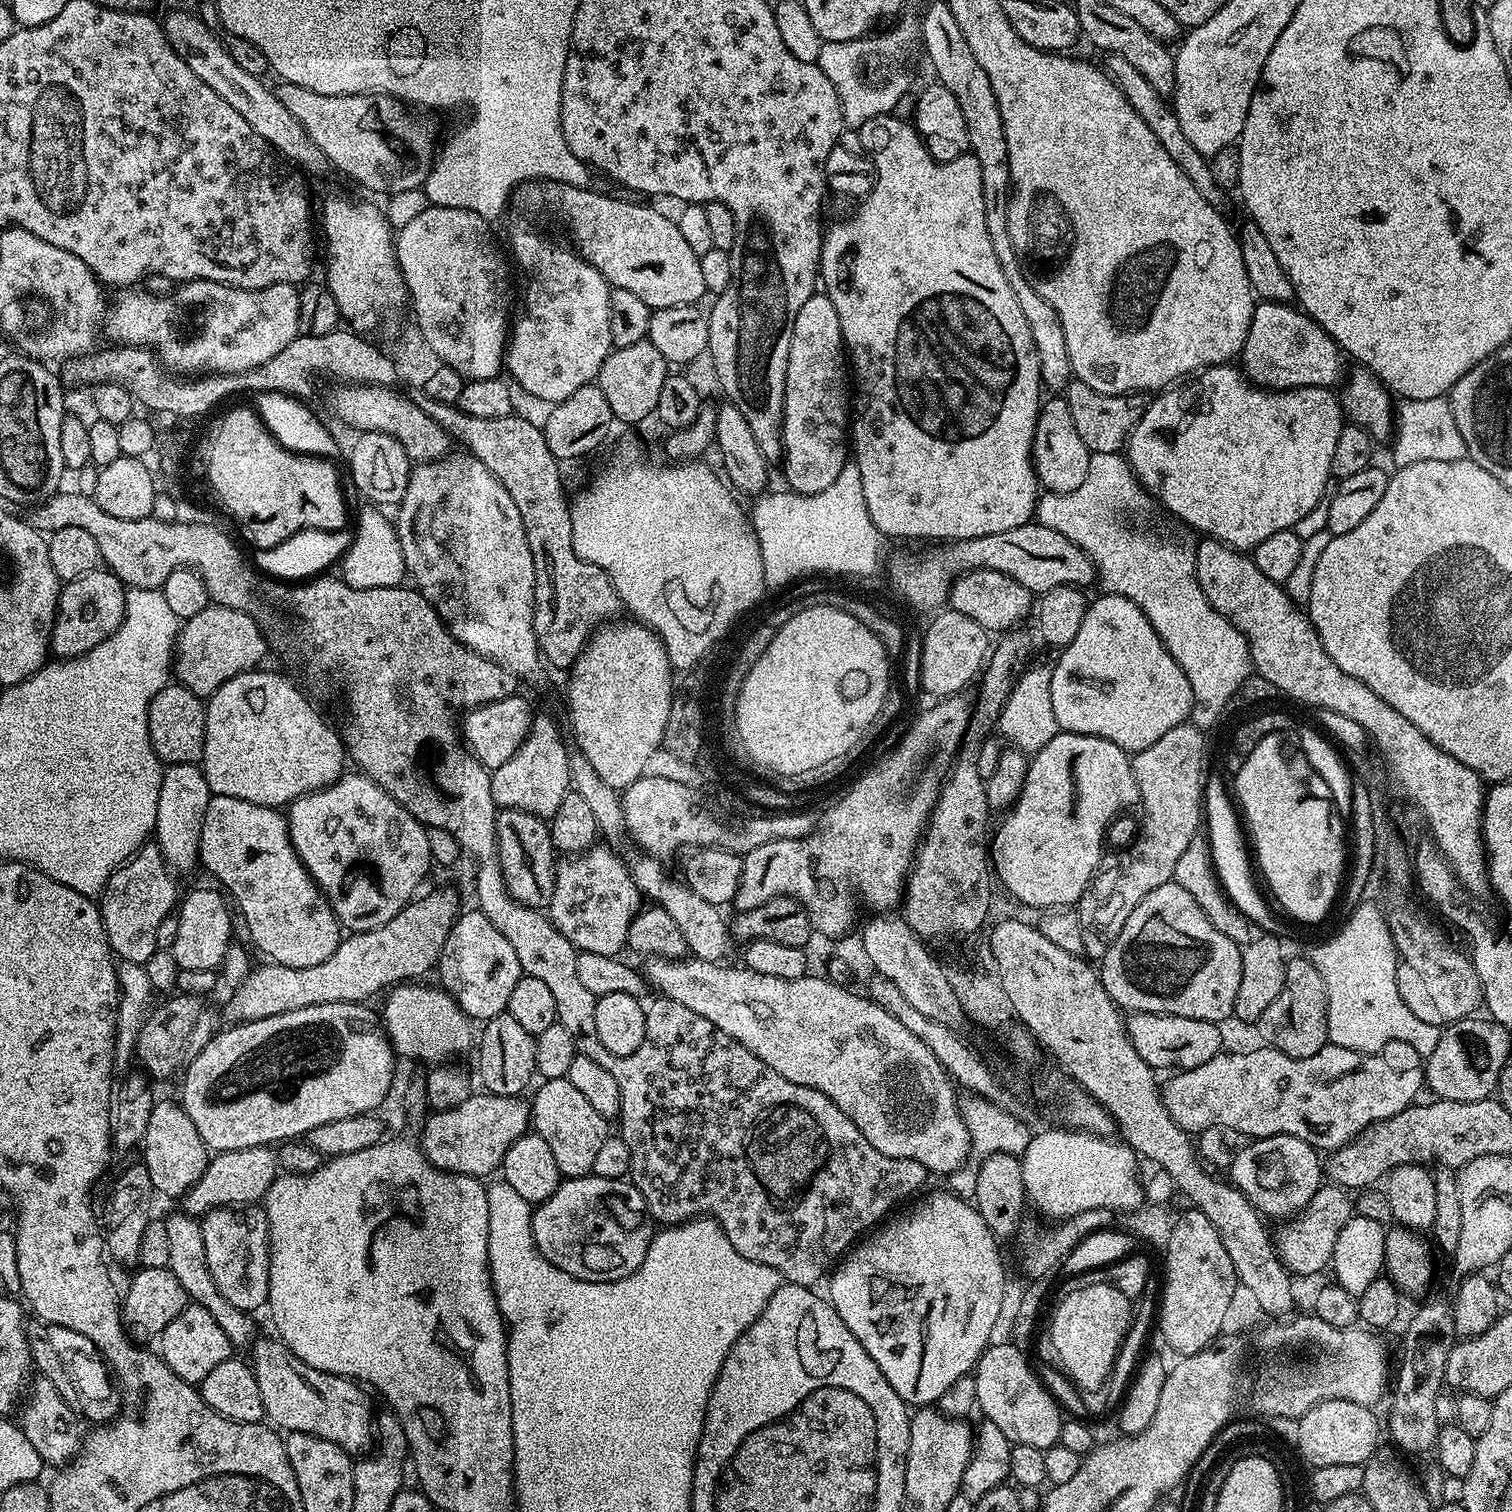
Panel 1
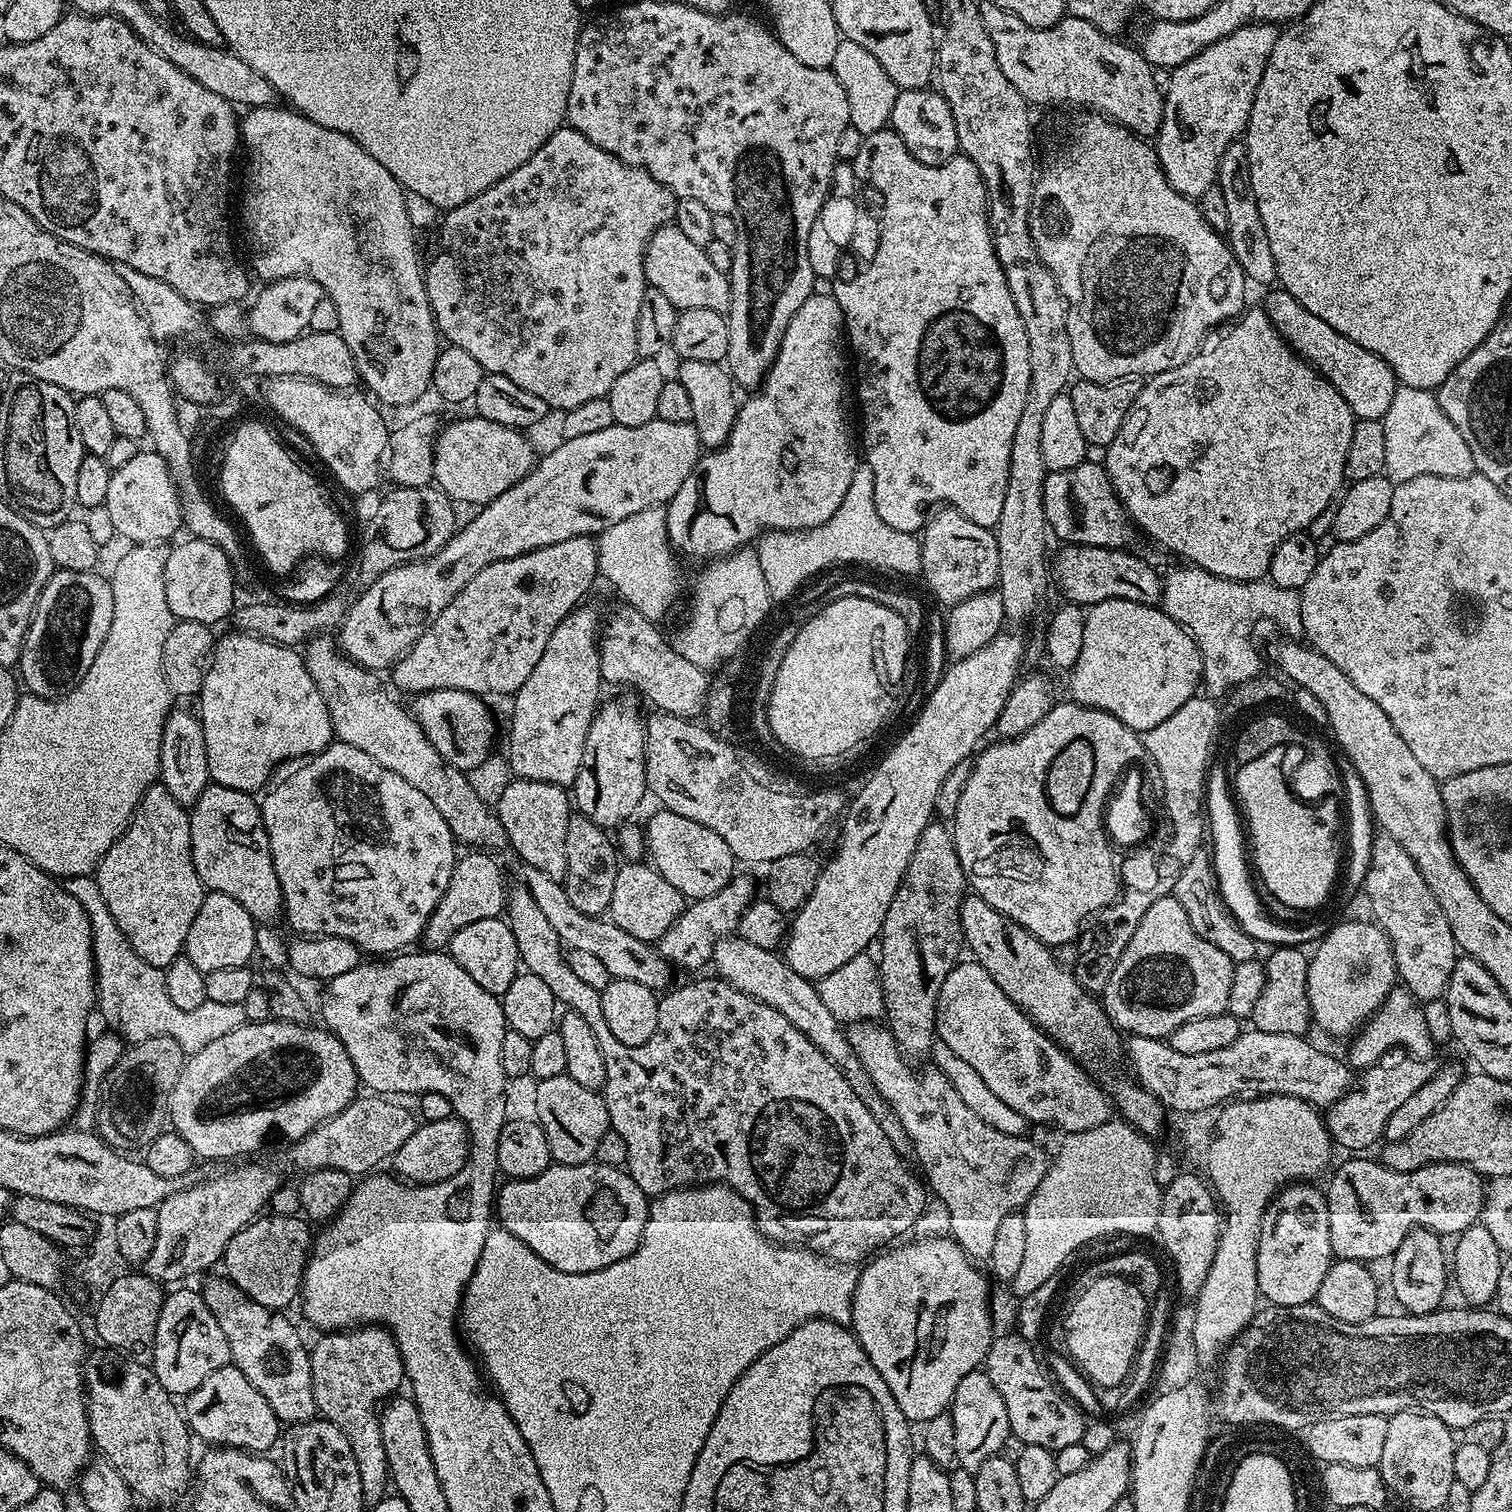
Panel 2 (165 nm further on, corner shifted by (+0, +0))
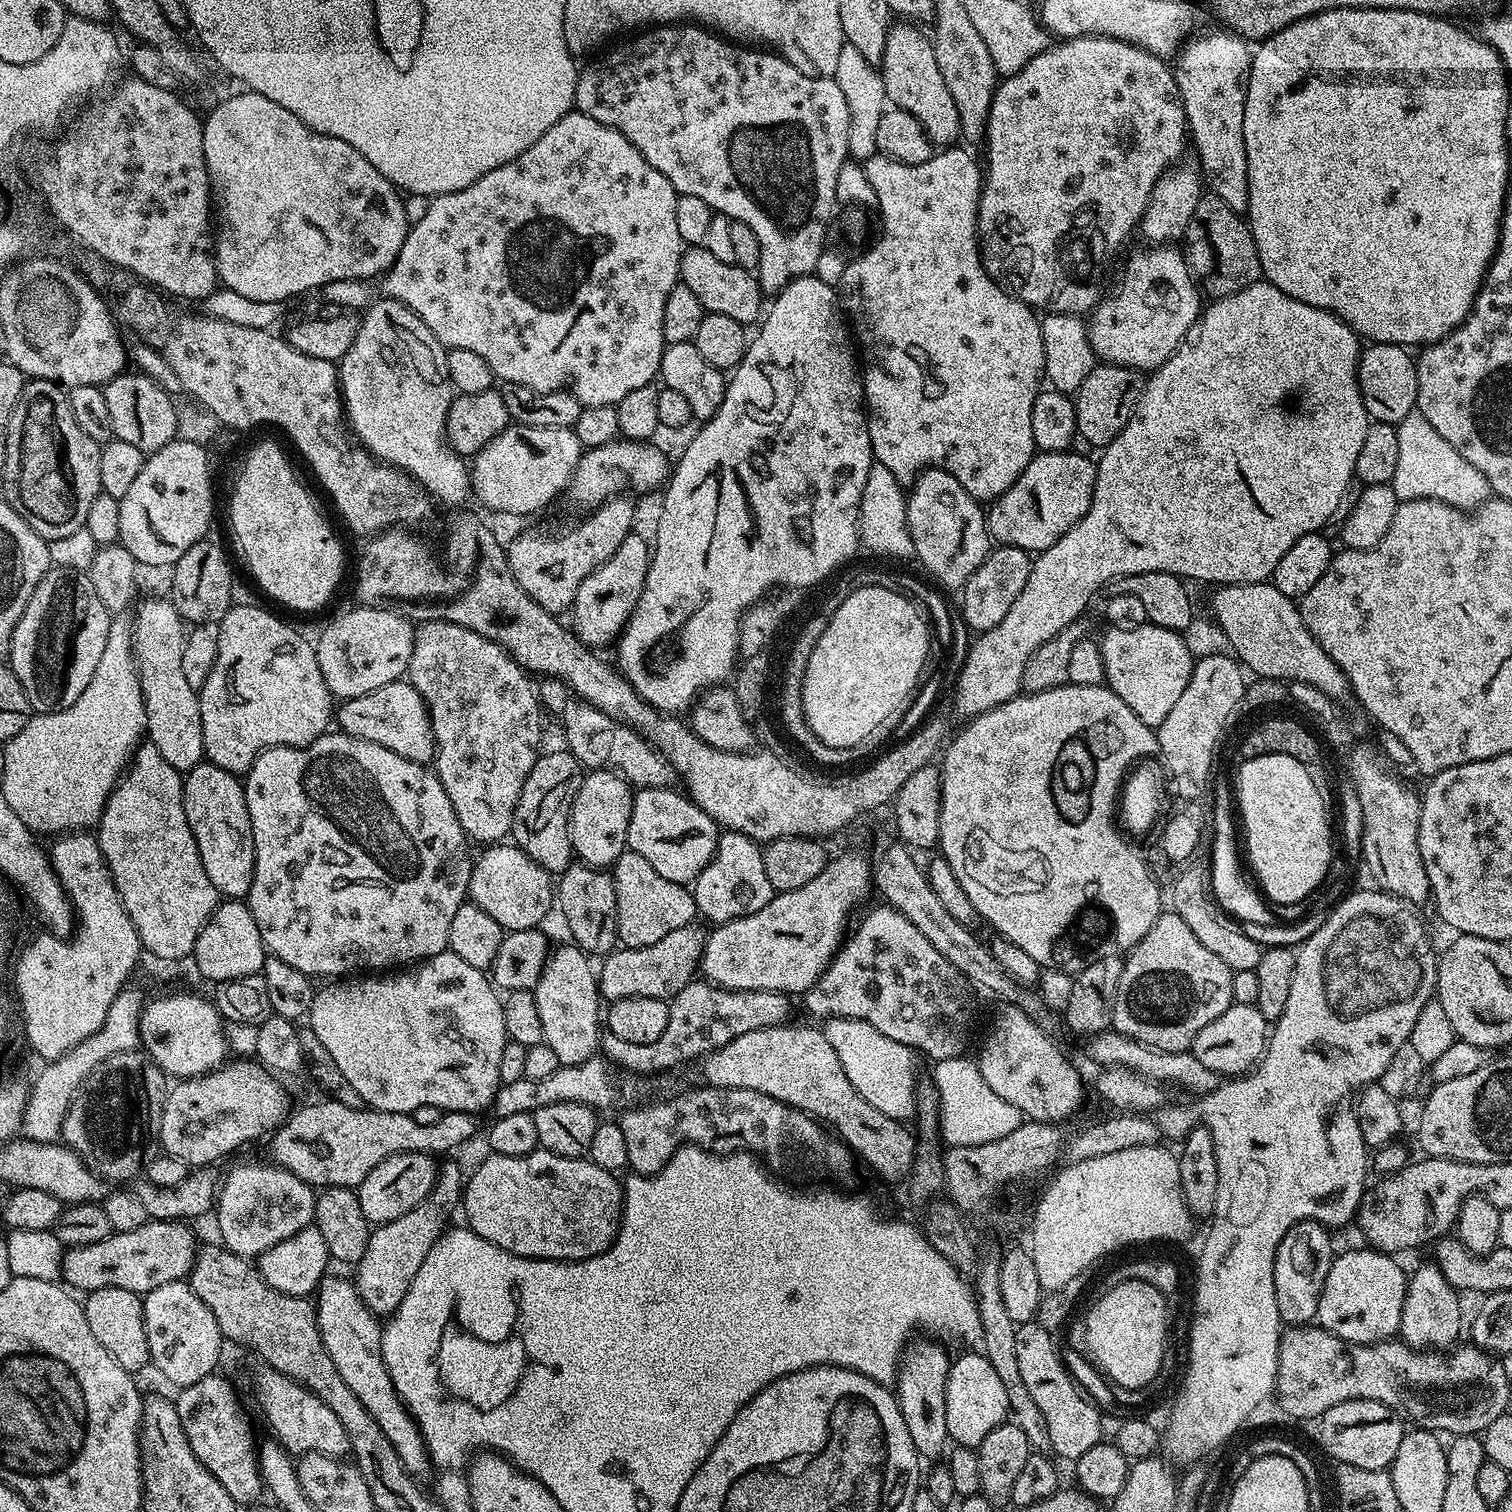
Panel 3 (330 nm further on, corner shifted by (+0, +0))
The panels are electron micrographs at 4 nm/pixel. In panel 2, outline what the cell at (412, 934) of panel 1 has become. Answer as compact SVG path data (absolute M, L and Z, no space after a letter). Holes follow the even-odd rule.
M468 850L459 857L456 869L450 878L450 886L446 886L446 894L438 902L434 914L424 927L422 944L428 950L447 949L448 943L462 930L462 926L470 926L470 922L482 922L482 918L497 918L506 908L506 887L500 868L491 860L484 850Z

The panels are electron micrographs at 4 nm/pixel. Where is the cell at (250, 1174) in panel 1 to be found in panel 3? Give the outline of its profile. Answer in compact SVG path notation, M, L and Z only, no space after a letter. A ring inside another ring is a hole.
M149 1219L138 1230L113 1232L102 1238L102 1242L68 1248L61 1262L63 1283L80 1294L103 1288L146 1294L158 1286L166 1286L166 1282L184 1280L192 1271L198 1251L196 1236L188 1228L191 1227L179 1220Z

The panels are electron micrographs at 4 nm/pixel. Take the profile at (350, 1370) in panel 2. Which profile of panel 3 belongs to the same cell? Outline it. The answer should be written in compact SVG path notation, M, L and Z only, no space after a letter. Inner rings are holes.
M441 1163L436 1185L425 1200L418 1202L414 1210L402 1214L402 1218L377 1224L369 1231L366 1254L362 1254L354 1266L354 1283L362 1302L376 1317L391 1316L402 1298L406 1298L406 1290L410 1290L410 1282L414 1282L414 1274L418 1274L426 1254L430 1254L437 1238L443 1236L453 1223L452 1211L461 1207L465 1183L466 1172L458 1165Z

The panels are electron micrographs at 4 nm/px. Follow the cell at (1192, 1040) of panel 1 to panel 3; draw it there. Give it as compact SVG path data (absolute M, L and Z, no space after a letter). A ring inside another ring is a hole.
M1233 1002L1225 1012L1218 1014L1218 1018L1214 1018L1214 1022L1198 1030L1190 1051L1202 1066L1206 1066L1206 1070L1214 1070L1221 1078L1235 1078L1245 1075L1264 1055L1269 1035L1270 1022L1262 1018L1256 1005Z

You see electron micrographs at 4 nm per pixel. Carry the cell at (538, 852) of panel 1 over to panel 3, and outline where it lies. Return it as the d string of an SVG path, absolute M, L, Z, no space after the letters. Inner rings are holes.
M545 751L534 762L534 770L530 770L526 786L522 786L510 836L516 847L538 862L538 866L542 866L549 874L565 872L569 864L573 863L572 831L568 829L568 819L572 817L572 803L585 775L585 769L571 752Z

